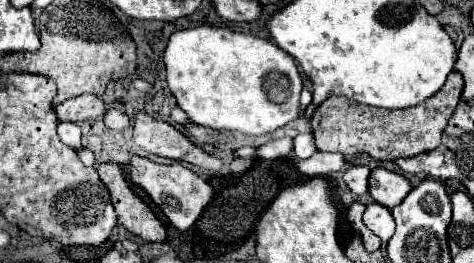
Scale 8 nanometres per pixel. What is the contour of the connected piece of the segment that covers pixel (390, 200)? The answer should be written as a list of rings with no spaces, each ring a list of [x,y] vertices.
[[[375,168],[369,178],[369,192],[373,200],[385,208],[397,206],[411,190],[411,184],[405,176],[385,170],[385,168]]]

